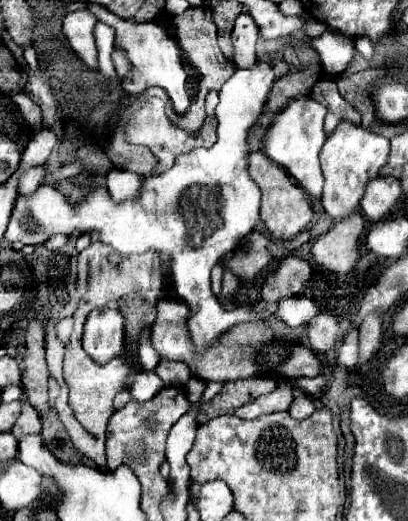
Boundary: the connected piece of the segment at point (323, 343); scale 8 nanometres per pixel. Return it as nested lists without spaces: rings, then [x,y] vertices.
[[[318,312],[310,322],[308,322],[308,340],[314,352],[324,354],[328,350],[332,350],[338,344],[340,338],[340,330],[338,330],[338,322],[326,314],[326,312]]]

